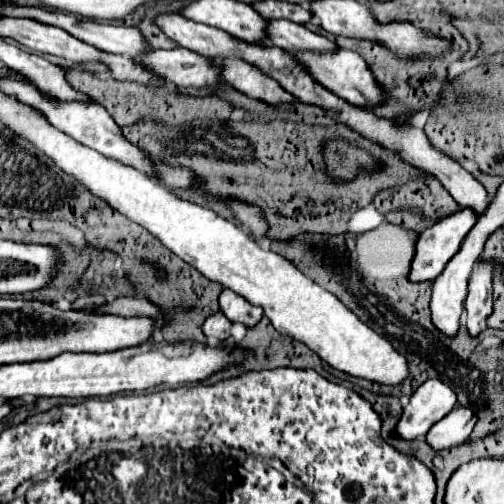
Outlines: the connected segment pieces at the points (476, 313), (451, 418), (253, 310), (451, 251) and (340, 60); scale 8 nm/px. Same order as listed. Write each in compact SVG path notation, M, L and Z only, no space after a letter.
M477 262L473 276L469 280L469 296L465 302L465 328L471 338L477 338L479 332L485 328L487 316L493 312L493 288L491 288L491 278L493 278L495 264L491 262Z
M455 406L443 420L439 420L425 436L425 442L435 450L449 450L453 446L459 446L467 440L475 426L477 418L469 408Z
M223 290L221 292L219 306L221 306L221 312L231 322L239 322L245 328L253 328L263 318L263 308L257 308L257 306L249 304L247 300L243 300L239 294L235 294L231 290Z
M459 210L459 212L439 220L437 224L429 226L427 230L423 230L417 236L417 248L415 248L415 256L411 262L409 280L411 282L433 282L443 272L447 262L459 252L459 246L461 246L463 238L467 236L467 232L473 228L473 224L475 224L475 214L471 210Z
M337 48L335 52L323 52L323 56L319 56L319 52L297 52L297 54L291 52L291 56L297 58L297 62L311 74L313 80L317 80L323 88L327 88L335 96L347 100L349 104L375 106L385 100L385 92L379 88L369 66L365 64L365 60L357 52Z

